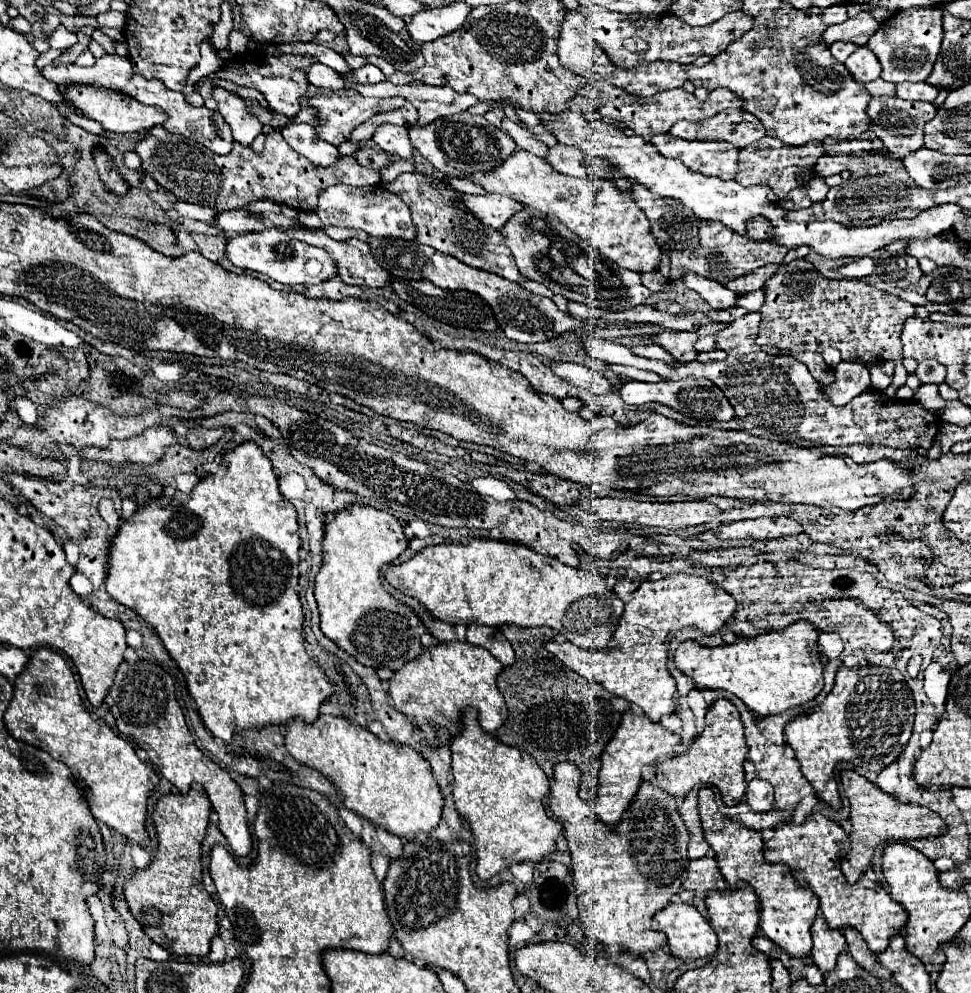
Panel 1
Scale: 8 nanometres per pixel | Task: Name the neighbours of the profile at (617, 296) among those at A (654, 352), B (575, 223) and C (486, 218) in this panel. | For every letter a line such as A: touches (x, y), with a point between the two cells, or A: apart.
A: apart
B: touches (565, 225)
C: touches (512, 217)

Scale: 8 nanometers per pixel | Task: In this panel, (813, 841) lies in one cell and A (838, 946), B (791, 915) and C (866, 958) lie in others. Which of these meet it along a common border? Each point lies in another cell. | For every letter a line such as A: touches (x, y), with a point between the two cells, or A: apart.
A: touches (828, 923)
B: touches (793, 875)
C: touches (862, 938)

